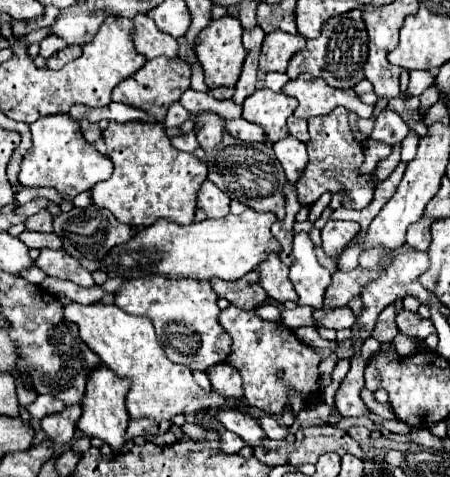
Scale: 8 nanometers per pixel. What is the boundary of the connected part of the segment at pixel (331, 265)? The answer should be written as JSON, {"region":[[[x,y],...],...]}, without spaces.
{"region":[[[315,246],[315,254],[318,262],[325,267],[331,274],[337,271],[337,261],[334,258],[329,258],[319,246]]]}

